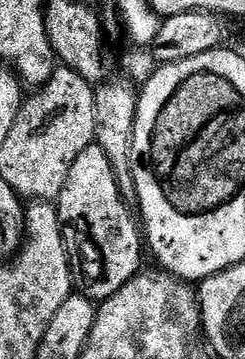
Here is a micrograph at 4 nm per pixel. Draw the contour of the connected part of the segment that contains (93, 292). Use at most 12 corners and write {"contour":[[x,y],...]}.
{"contour":[[102,147],[76,157],[65,218],[90,246],[89,294],[143,270],[144,231]]}

